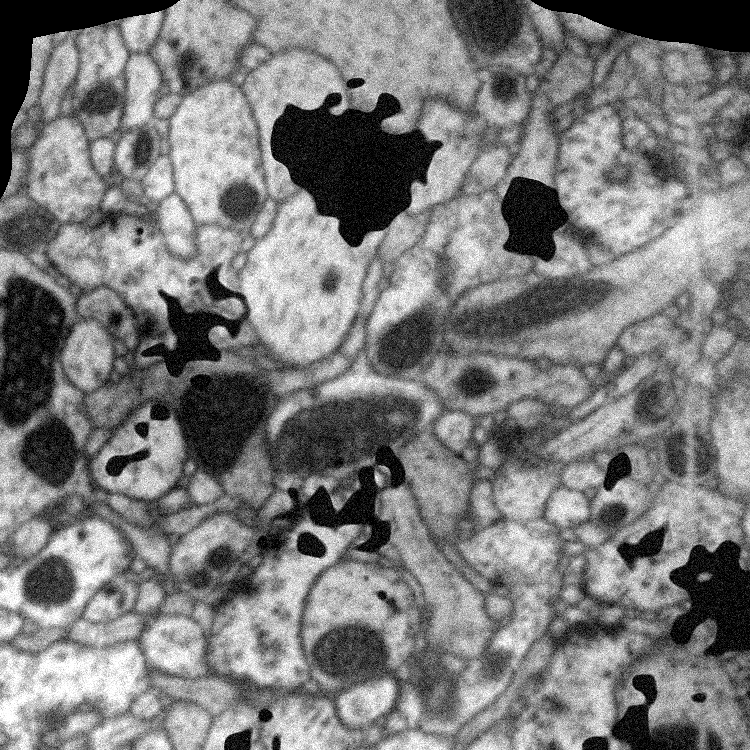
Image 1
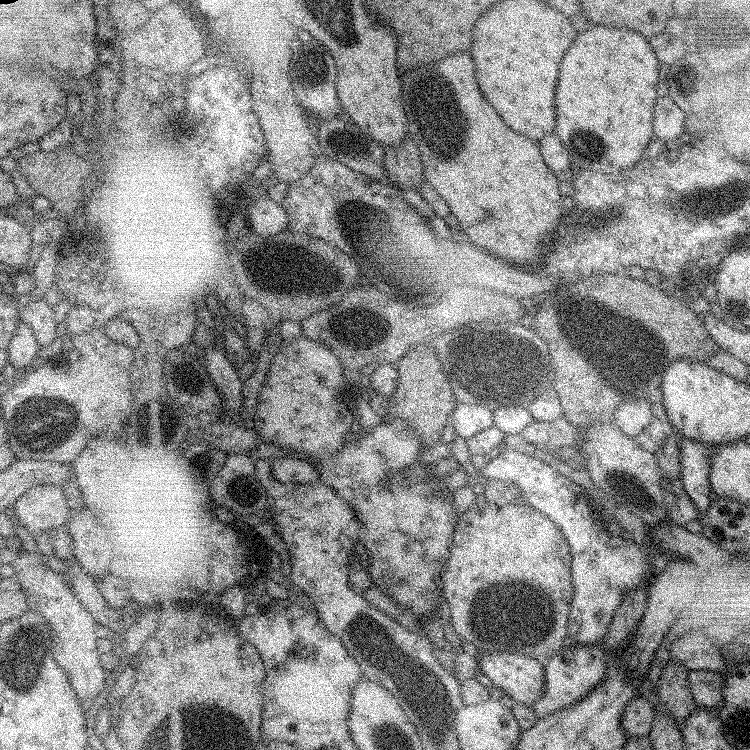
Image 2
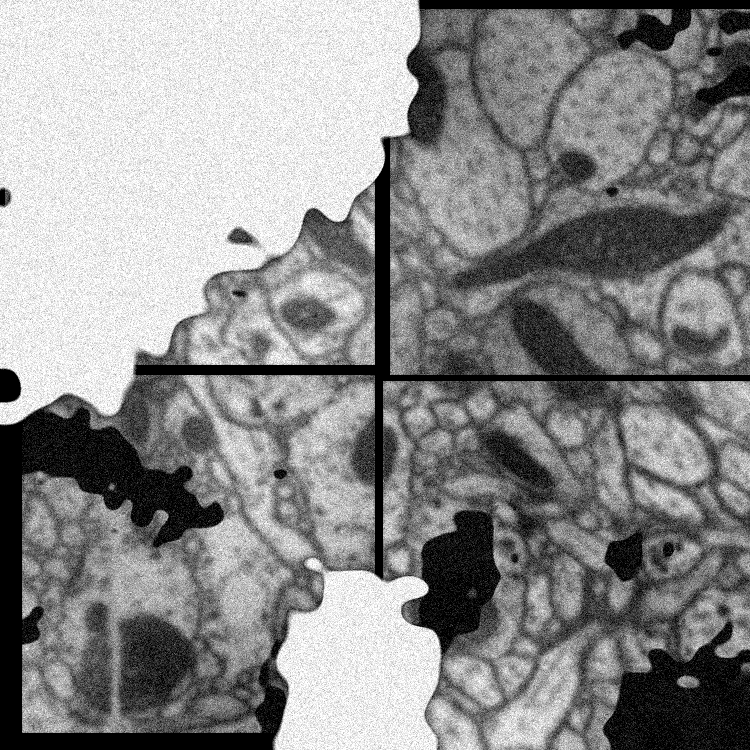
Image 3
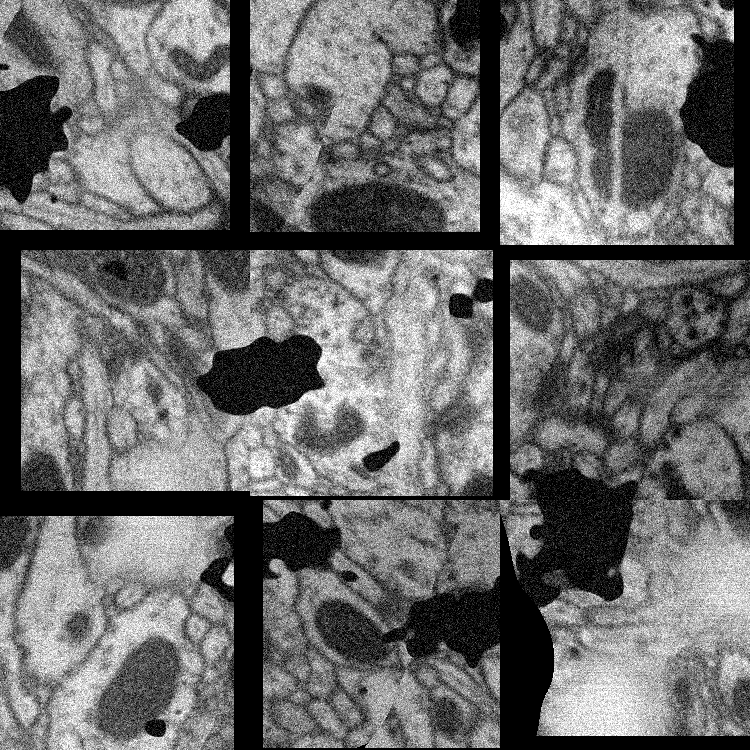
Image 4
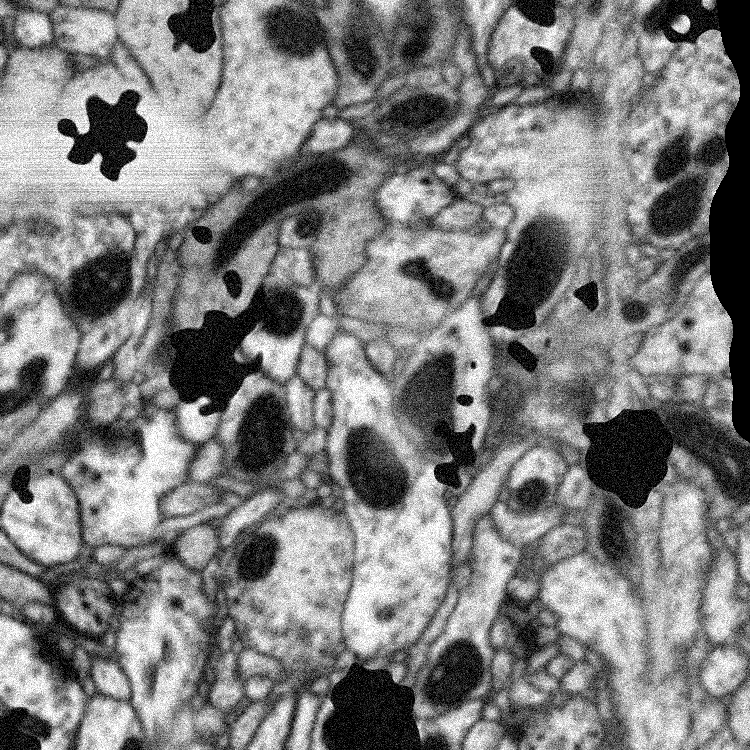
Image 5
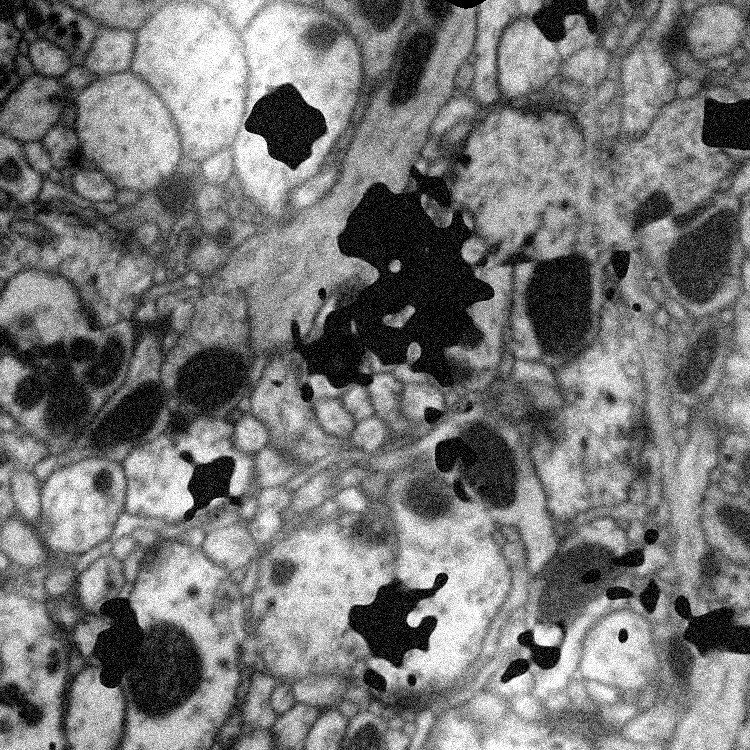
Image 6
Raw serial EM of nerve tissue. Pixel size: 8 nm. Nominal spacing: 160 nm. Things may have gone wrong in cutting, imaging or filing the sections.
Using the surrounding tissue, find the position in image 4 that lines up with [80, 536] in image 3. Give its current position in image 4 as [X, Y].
[591, 0]

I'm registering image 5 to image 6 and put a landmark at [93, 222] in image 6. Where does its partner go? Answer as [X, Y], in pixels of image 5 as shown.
[90, 206]

